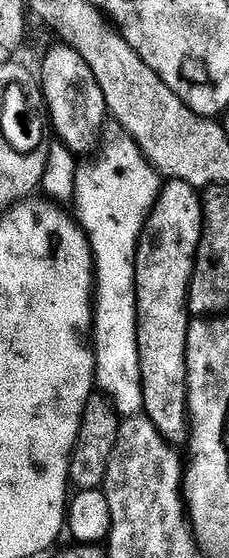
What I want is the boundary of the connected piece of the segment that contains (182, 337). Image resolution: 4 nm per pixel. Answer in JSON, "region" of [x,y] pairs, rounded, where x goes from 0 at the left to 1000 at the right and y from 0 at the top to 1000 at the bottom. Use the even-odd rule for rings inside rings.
{"region":[[[725,323],[703,333],[703,346],[686,351],[686,362],[651,380],[651,391],[633,394],[633,405],[616,416],[616,427],[598,437],[598,462],[590,464],[590,514],[598,516],[598,606],[607,608],[607,658],[616,659],[616,692],[624,694],[624,740],[664,754],[703,754],[686,747],[686,733],[721,733],[721,740],[817,740],[812,738],[812,658],[808,638],[817,636],[817,600],[834,581],[825,552],[825,511],[843,504],[843,475],[860,468],[860,444],[878,434],[886,414],[886,371],[878,369],[882,348],[847,339],[838,332],[795,324]]]}

